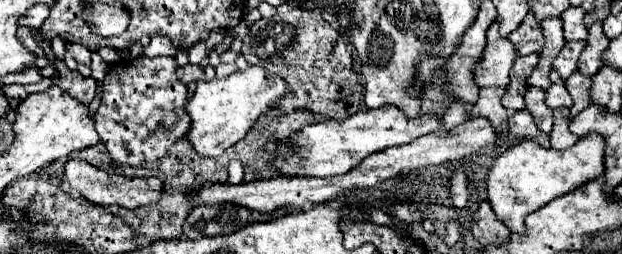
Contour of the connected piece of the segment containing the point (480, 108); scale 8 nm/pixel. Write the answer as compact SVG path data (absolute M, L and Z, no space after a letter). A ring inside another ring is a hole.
M481 88L479 102L471 106L471 118L487 118L497 134L507 130L507 110L501 106L503 88Z

